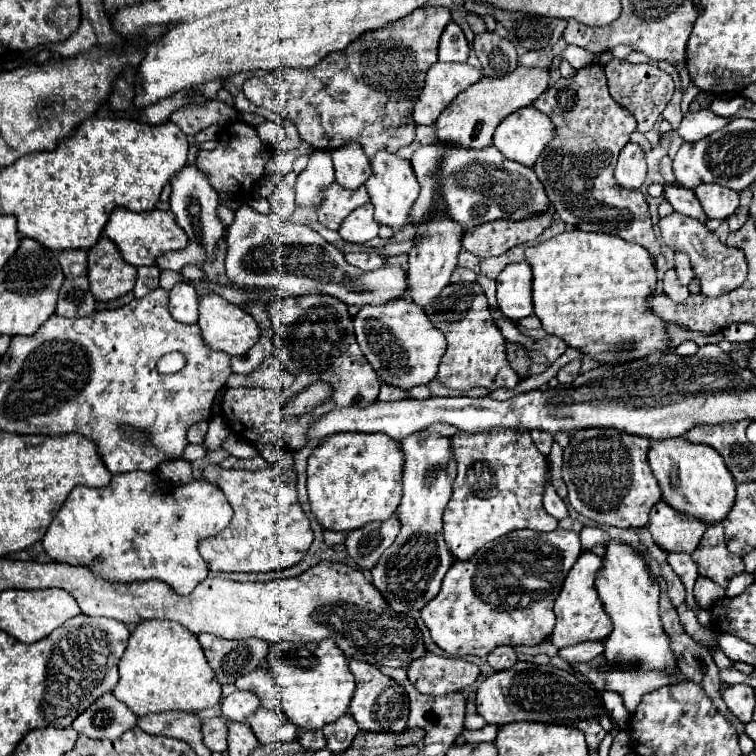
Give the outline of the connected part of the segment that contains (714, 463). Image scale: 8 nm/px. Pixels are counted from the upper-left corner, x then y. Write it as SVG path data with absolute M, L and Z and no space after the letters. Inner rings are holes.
M670 437L652 441L648 449L648 463L662 487L662 499L680 513L692 515L704 523L720 523L734 505L734 477L724 465L722 455L704 443L690 443L684 437Z

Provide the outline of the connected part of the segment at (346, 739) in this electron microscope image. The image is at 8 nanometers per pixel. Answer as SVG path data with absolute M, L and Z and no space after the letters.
M350 713L342 715L342 719L336 719L334 723L328 723L324 727L328 747L332 749L334 755L346 751L346 747L350 747L356 733L358 733L358 725L356 725L356 721L352 719Z

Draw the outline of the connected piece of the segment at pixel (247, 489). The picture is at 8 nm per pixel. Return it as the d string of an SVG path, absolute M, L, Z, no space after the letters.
M272 463L258 471L222 469L208 465L202 477L220 487L234 509L230 525L218 535L200 541L200 553L210 571L238 571L238 573L264 573L296 565L312 543L310 521L304 515L296 493L296 469Z

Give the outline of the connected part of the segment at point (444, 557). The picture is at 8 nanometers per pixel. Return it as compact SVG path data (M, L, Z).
M418 431L404 437L400 443L406 457L404 493L398 505L398 519L402 527L396 541L374 565L372 583L394 611L408 613L420 611L426 603L430 603L430 599L438 595L442 579L454 563L454 557L444 543L442 513L452 495L456 459L450 451L450 437L440 433Z

